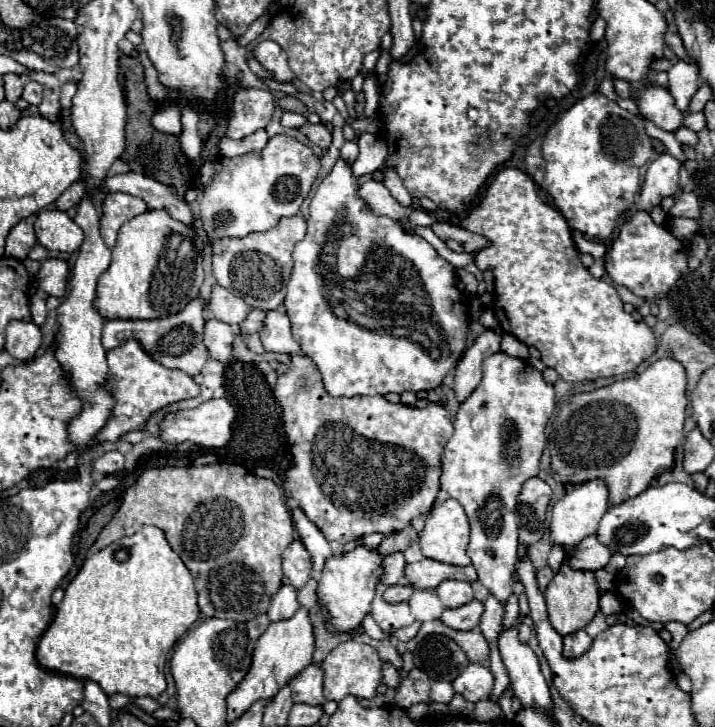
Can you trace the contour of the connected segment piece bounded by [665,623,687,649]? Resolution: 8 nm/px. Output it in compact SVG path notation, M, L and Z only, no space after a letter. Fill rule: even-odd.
M667 623L667 625L665 625L665 629L673 635L673 641L671 641L671 645L669 645L671 649L673 649L673 647L677 647L677 645L681 643L681 639L687 635L687 627L685 627L683 623Z

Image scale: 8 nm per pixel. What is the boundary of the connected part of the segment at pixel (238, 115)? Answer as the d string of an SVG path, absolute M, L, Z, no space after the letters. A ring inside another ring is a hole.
M239 89L233 95L233 115L229 119L227 137L241 139L251 135L257 129L265 129L271 121L275 103L269 91L257 89Z

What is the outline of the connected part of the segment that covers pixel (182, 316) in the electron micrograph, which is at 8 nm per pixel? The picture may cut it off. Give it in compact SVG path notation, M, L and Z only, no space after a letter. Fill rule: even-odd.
M199 299L187 303L187 307L175 315L151 319L151 321L121 321L113 319L103 325L103 347L111 351L119 347L125 339L135 339L143 347L143 351L157 363L169 369L179 369L191 377L199 375L203 363L207 361L207 347L203 347L203 323L205 323L205 305Z

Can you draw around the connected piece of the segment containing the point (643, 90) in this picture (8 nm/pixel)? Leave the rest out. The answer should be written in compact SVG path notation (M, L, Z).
M641 85L637 91L639 111L657 127L665 131L677 131L683 125L683 113L675 107L669 89L659 85Z

